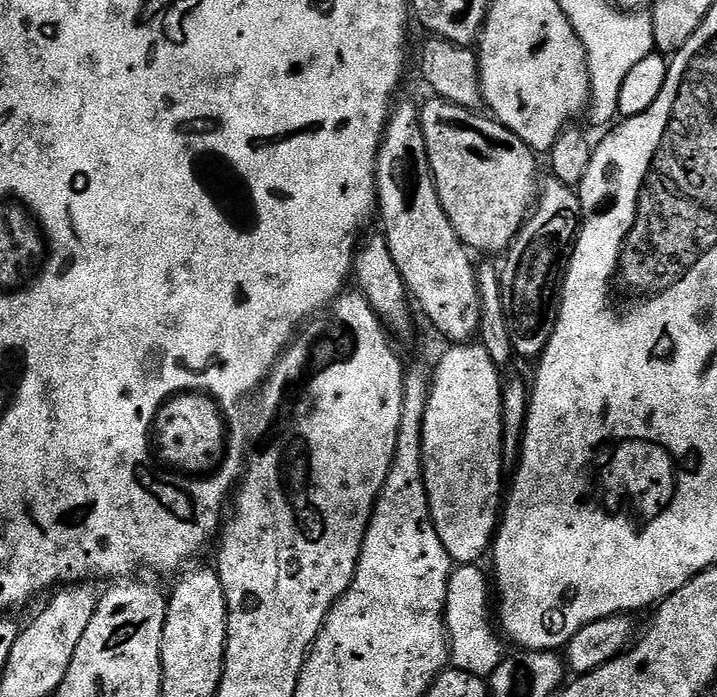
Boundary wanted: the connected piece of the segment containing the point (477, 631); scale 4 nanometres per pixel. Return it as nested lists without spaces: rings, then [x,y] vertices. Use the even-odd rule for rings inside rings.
[[[479,563],[456,564],[453,567],[446,586],[444,625],[448,631],[451,667],[462,670],[466,674],[490,678],[494,670],[498,670],[498,666],[503,662],[506,649],[504,649],[505,641],[494,623],[493,609],[492,612],[488,609],[490,576],[480,567]]]

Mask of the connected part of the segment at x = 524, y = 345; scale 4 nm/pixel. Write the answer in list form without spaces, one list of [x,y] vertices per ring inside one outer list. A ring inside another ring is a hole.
[[[548,178],[545,184],[543,181],[532,211],[503,257],[504,268],[502,264],[500,272],[502,310],[506,314],[506,330],[510,334],[512,351],[517,357],[538,358],[552,337],[564,273],[568,270],[568,261],[572,258],[572,249],[576,247],[576,238],[582,227],[579,198],[573,185],[563,184],[555,178]]]

